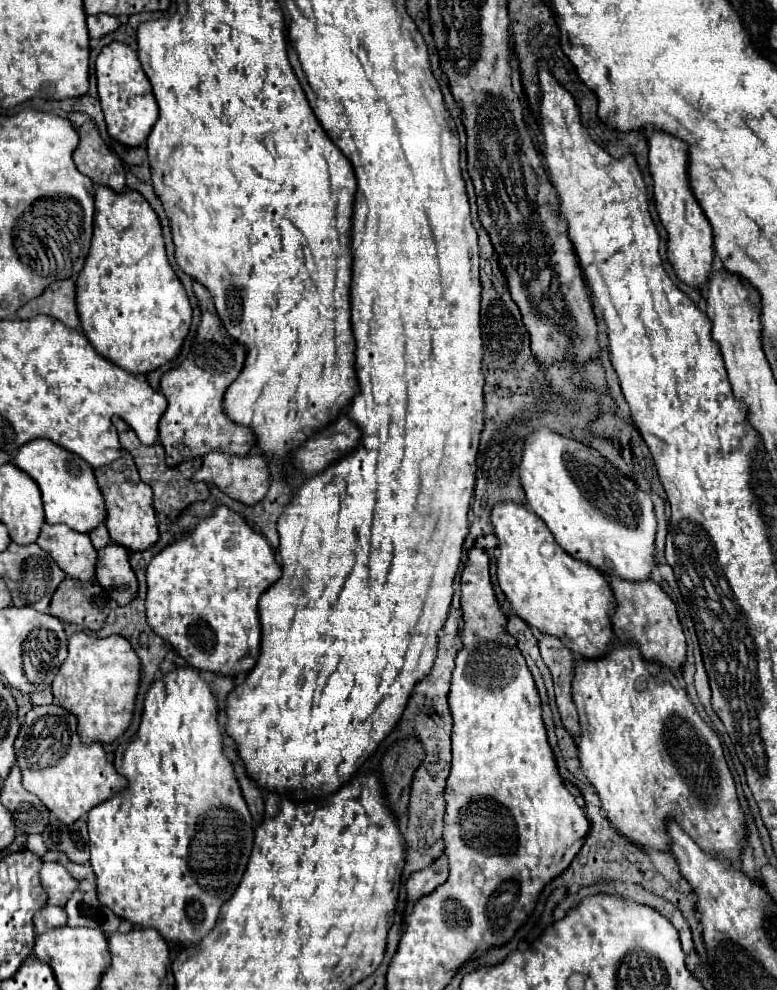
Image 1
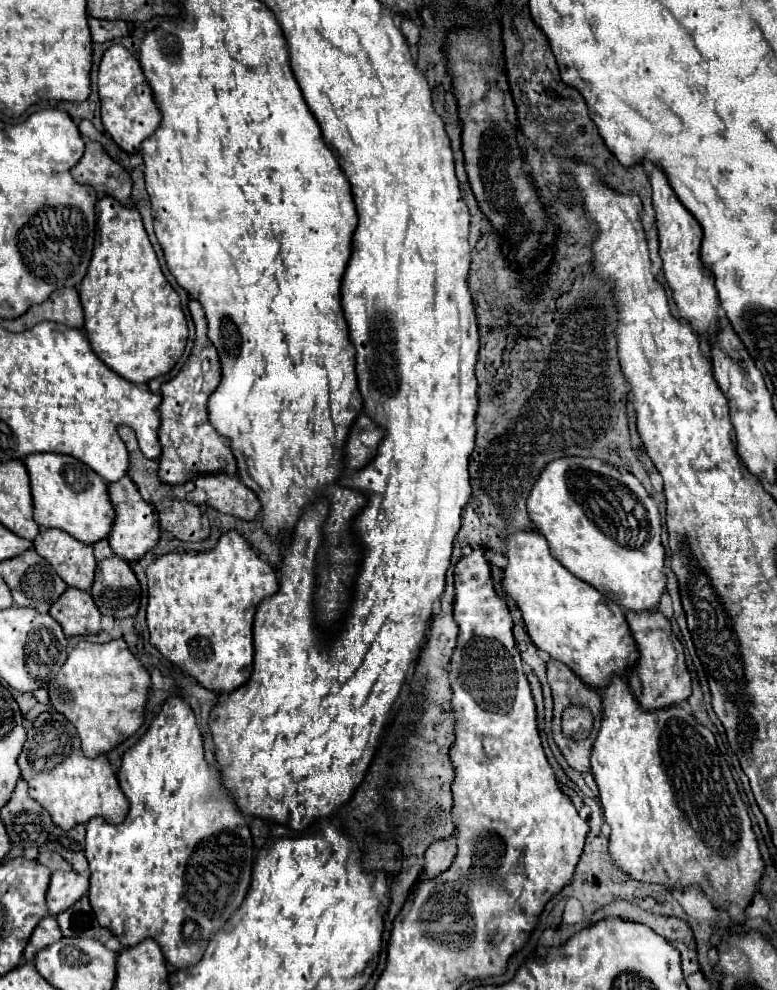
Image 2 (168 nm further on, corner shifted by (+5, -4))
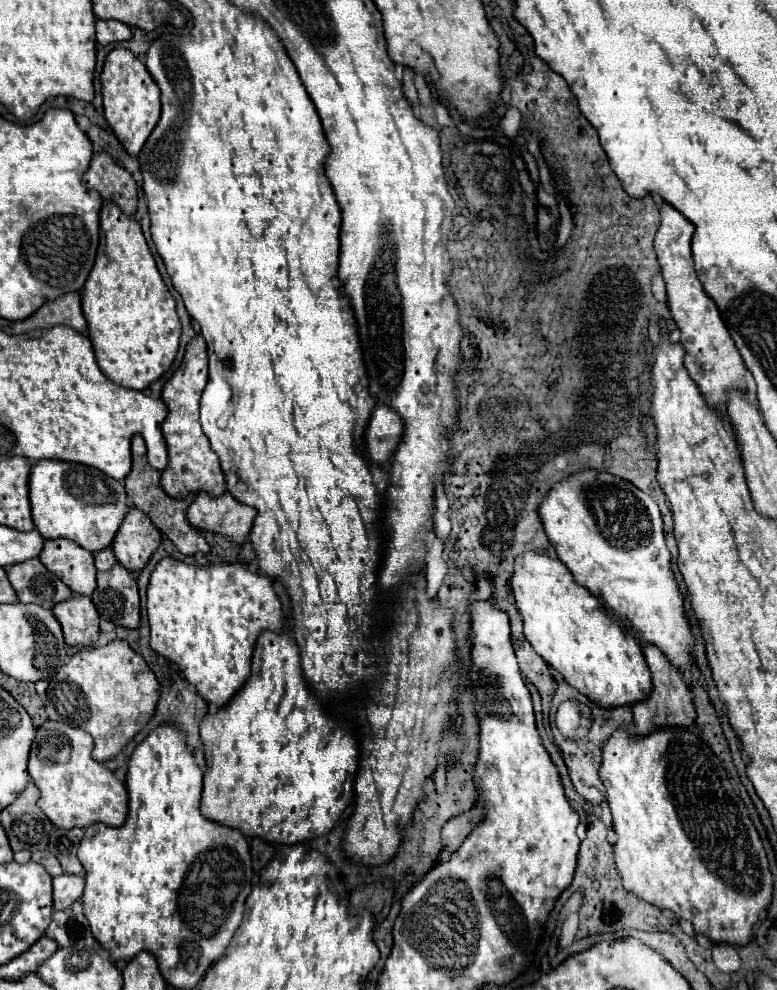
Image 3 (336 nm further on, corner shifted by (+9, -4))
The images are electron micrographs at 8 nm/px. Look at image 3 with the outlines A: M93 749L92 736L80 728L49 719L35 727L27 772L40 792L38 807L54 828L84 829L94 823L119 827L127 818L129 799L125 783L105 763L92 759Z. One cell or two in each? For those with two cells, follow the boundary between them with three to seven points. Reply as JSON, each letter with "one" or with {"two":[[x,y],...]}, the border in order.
{"A":"one"}

